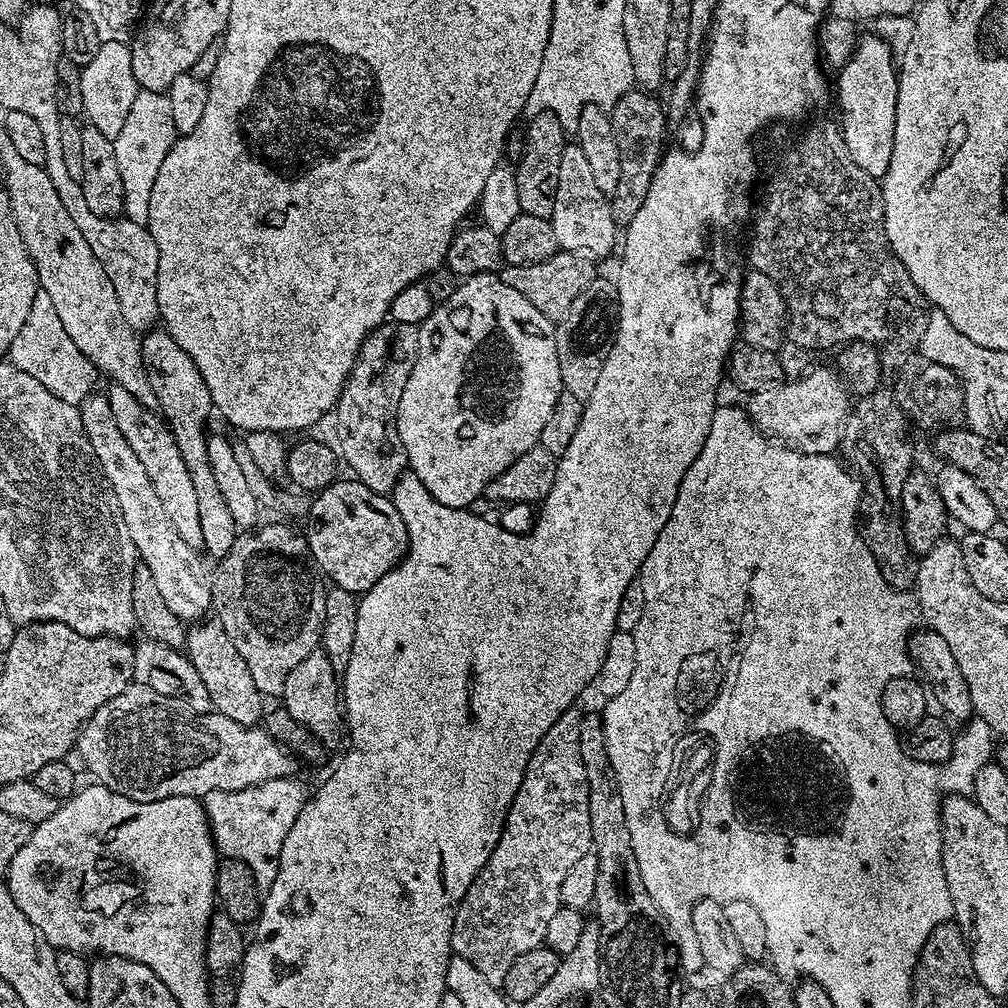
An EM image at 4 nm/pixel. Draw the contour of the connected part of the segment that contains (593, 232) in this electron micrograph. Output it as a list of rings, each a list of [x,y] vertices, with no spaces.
[[[565,143],[562,150],[562,162],[558,166],[558,190],[554,194],[554,214],[551,221],[554,238],[558,238],[558,249],[565,252],[578,252],[589,258],[597,258],[596,256],[610,255],[612,247],[613,252],[617,247],[618,225],[609,197],[598,190],[586,154],[582,154],[579,143]]]

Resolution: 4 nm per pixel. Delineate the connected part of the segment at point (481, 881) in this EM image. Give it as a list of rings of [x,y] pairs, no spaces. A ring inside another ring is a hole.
[[[576,706],[567,708],[558,722],[546,730],[542,742],[538,742],[524,771],[522,786],[518,786],[518,794],[514,794],[514,802],[508,807],[498,842],[486,866],[482,866],[456,908],[452,927],[453,953],[466,958],[470,966],[475,966],[486,977],[486,982],[497,986],[503,985],[506,970],[510,970],[514,958],[543,945],[546,926],[562,906],[562,878],[570,874],[578,858],[592,851],[586,770],[582,770],[582,754],[578,754],[578,730],[582,719],[578,709]]]

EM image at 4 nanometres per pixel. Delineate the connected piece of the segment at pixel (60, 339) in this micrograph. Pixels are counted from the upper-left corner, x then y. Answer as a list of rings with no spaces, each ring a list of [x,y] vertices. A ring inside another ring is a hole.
[[[42,290],[34,296],[29,315],[11,343],[8,360],[26,374],[33,375],[55,397],[62,398],[64,402],[74,406],[78,406],[93,393],[93,386],[96,380],[98,381],[96,368],[71,341],[69,334],[62,327],[62,322],[59,321],[50,294]]]

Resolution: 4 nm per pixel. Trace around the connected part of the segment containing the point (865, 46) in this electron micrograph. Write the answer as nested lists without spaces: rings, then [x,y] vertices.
[[[866,34],[859,37],[859,44],[853,52],[853,56],[846,62],[844,68],[839,69],[840,76],[834,80],[834,96],[840,103],[840,116],[838,123],[844,133],[846,150],[854,162],[858,162],[861,170],[866,170],[876,180],[883,181],[886,170],[890,170],[890,153],[894,148],[894,118],[898,106],[898,60],[892,55],[891,48],[880,36]]]

